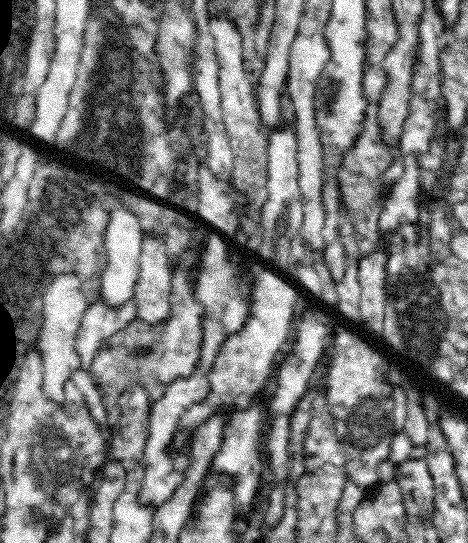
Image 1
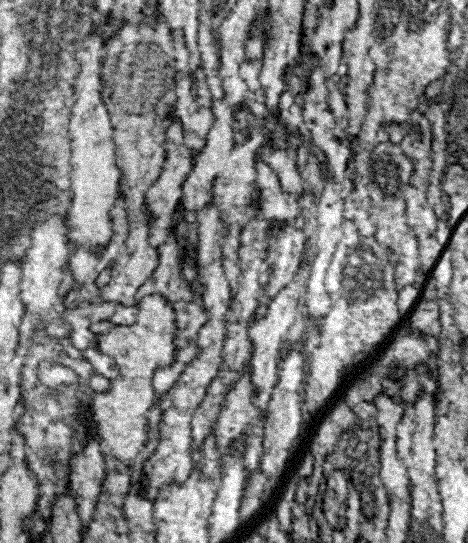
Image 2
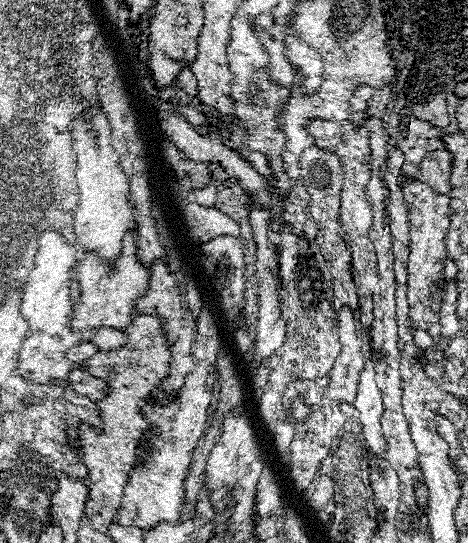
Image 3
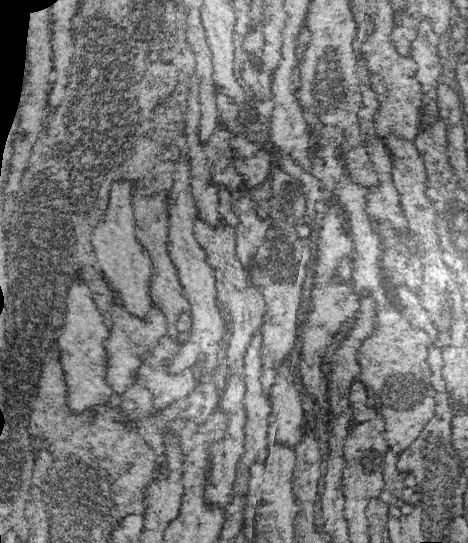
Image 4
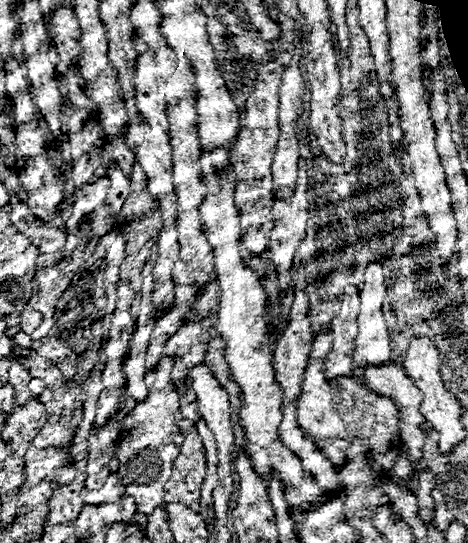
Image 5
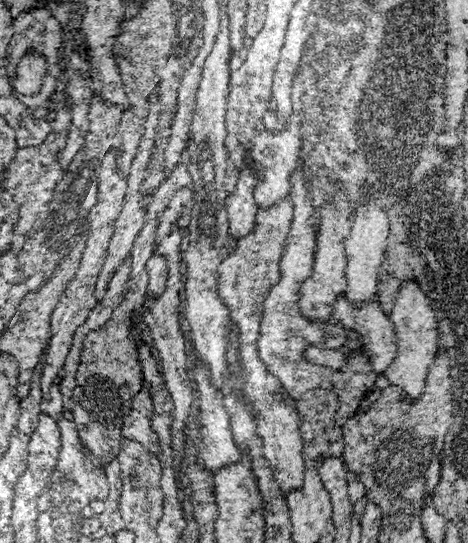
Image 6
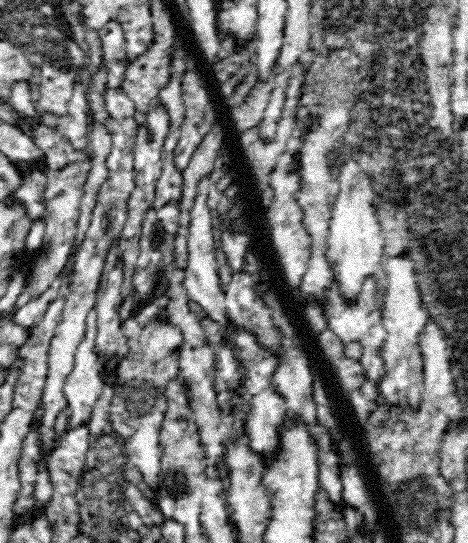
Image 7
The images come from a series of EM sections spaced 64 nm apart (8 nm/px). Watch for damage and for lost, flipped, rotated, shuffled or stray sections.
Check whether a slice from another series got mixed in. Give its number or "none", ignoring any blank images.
none

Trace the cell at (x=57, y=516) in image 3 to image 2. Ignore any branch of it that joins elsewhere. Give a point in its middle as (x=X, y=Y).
(x=87, y=471)

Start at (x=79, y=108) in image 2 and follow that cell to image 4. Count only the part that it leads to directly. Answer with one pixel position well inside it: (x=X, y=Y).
(x=126, y=264)

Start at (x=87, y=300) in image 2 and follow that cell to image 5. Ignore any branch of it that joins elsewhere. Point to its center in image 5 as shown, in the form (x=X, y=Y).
(x=439, y=411)

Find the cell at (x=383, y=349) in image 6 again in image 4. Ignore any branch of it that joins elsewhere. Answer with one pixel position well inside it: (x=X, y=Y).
(x=131, y=335)

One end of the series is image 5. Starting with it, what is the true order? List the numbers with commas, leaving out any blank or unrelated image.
5, 1, 6, 4, 7, 3, 2

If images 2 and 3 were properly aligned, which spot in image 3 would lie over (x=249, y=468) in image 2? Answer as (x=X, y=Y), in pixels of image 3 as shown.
(x=246, y=482)

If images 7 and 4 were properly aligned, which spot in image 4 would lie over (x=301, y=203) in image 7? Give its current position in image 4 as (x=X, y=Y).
(x=163, y=195)

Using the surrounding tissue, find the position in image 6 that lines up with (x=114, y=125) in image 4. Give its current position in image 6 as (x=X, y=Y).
(x=390, y=94)

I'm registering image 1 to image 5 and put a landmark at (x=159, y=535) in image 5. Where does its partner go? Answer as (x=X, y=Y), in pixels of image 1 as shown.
(x=349, y=501)

